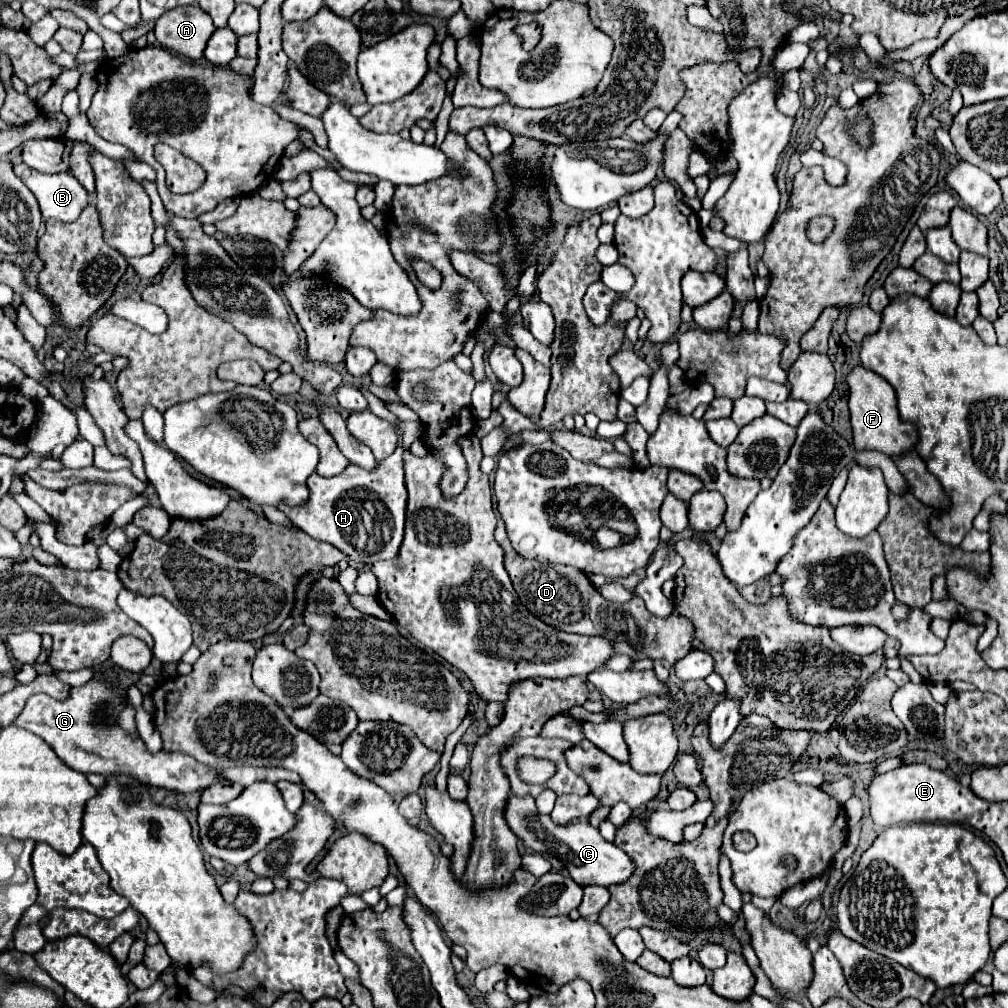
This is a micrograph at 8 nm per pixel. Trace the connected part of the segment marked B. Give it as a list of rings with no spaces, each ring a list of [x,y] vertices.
[[[24,163],[14,165],[14,173],[38,199],[44,219],[76,221],[88,205],[88,193],[72,173],[46,175]]]

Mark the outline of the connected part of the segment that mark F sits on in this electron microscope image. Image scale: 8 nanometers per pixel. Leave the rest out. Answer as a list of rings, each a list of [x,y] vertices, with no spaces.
[[[858,365],[848,375],[848,387],[850,387],[848,403],[850,403],[856,451],[872,449],[872,451],[880,451],[888,457],[900,457],[904,453],[914,451],[914,447],[918,443],[918,429],[914,423],[906,423],[900,419],[898,407],[896,407],[896,393],[888,381],[884,381],[876,373]]]

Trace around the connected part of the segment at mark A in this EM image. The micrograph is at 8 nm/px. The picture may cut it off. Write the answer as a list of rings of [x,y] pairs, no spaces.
[[[198,3],[164,13],[154,27],[156,39],[166,49],[186,55],[192,61],[204,57],[206,43],[214,31],[216,27],[212,25],[212,19],[200,9]]]

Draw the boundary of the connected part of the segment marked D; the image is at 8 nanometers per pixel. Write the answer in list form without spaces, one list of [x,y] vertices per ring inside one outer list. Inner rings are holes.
[[[502,519],[498,521],[494,535],[504,549],[504,565],[522,605],[546,625],[556,625],[558,631],[566,633],[602,635],[610,641],[622,641],[622,653],[630,655],[632,659],[666,659],[670,665],[674,665],[692,649],[690,641],[694,627],[688,625],[688,619],[680,615],[668,615],[660,619],[648,613],[640,597],[634,597],[630,603],[616,605],[604,599],[580,569],[568,565],[544,565],[540,561],[520,557],[510,545]]]

